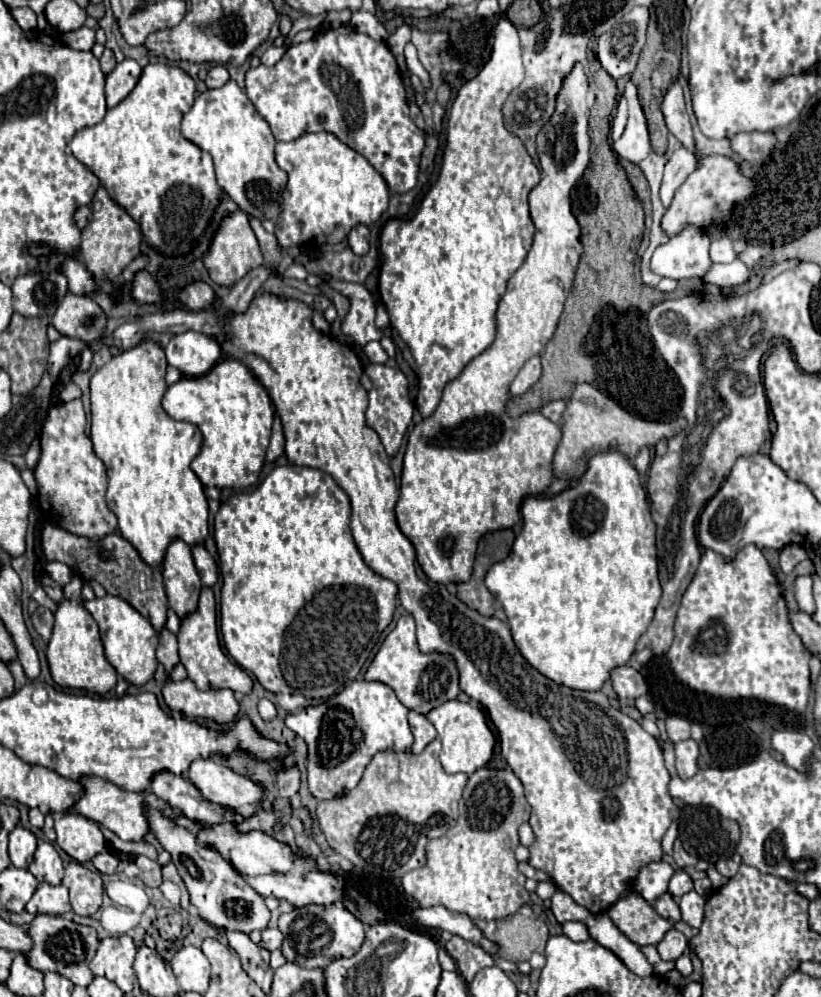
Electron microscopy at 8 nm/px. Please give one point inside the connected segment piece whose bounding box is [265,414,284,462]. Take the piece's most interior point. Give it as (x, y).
(276, 449)

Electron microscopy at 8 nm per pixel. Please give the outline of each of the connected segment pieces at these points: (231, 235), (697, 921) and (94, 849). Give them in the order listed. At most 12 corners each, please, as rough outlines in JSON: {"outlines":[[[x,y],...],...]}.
{"outlines":[[[248,216],[224,218],[204,266],[232,288],[264,264]],[[690,890],[680,900],[682,920],[700,928],[706,898]],[[54,816],[58,846],[78,862],[106,848],[98,824]]]}

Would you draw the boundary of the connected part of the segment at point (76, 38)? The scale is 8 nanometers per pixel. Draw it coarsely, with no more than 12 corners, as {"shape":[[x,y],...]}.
{"shape":[[86,26],[62,34],[70,48],[92,50],[94,30]]}

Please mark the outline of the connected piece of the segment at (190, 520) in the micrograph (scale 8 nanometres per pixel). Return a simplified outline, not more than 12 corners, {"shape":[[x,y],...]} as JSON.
{"shape":[[154,342],[90,382],[108,508],[148,566],[208,536],[202,434]]}

